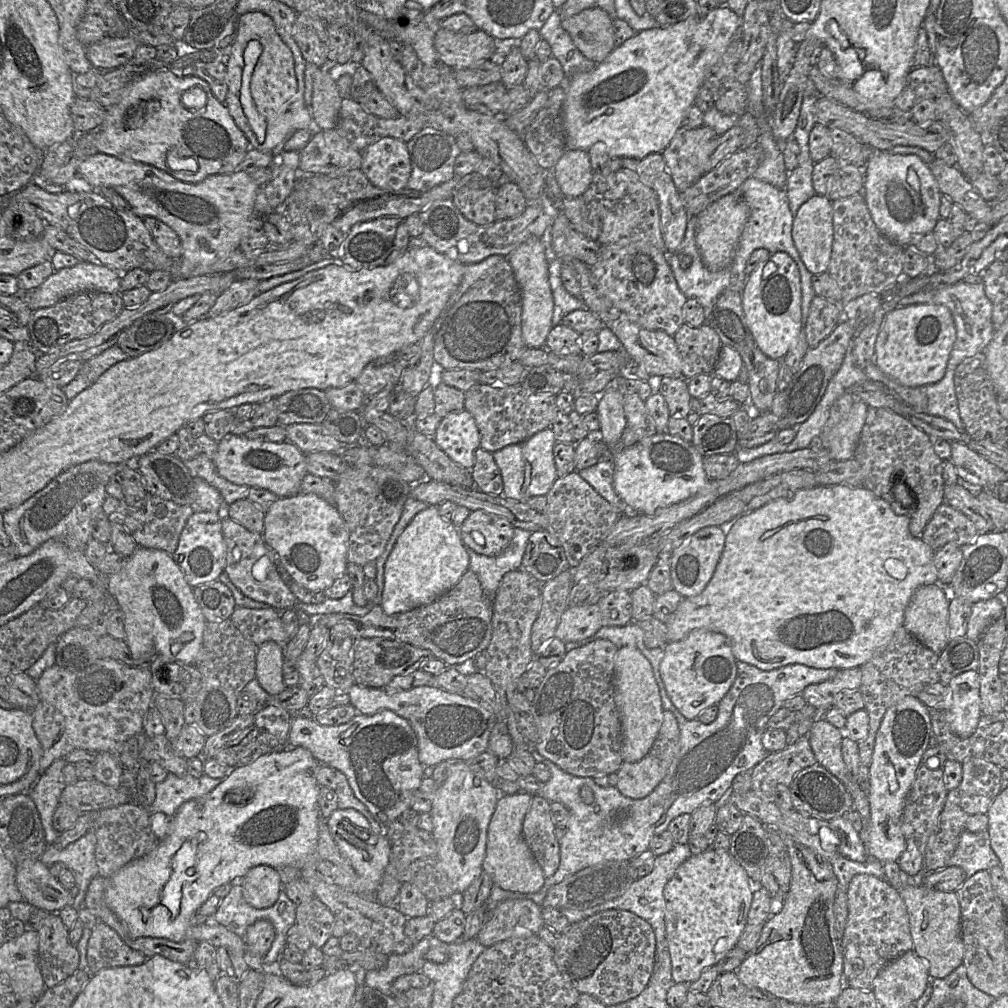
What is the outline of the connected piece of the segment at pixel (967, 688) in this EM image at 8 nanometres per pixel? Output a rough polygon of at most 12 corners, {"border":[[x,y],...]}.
{"border":[[979,672],[954,677],[946,721],[960,738],[982,716]]}

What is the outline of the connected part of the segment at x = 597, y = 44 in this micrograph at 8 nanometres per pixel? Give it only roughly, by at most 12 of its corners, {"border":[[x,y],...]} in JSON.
{"border":[[601,8],[563,18],[576,48],[596,64],[615,48]]}

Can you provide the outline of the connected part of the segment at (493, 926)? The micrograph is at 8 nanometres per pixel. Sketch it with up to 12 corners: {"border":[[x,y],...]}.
{"border":[[527,898],[495,906],[476,939],[487,948],[538,935],[540,905]]}

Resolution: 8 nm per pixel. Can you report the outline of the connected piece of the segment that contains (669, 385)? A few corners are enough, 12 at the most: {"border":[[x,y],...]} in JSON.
{"border":[[662,377],[659,393],[672,418],[691,413],[687,380]]}

